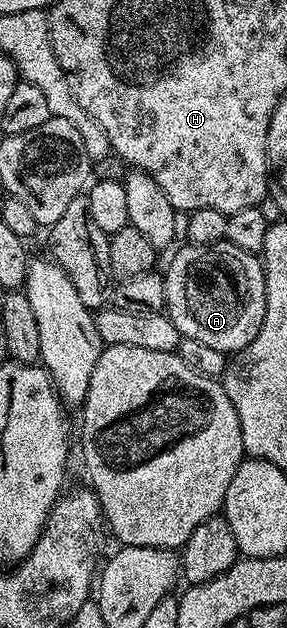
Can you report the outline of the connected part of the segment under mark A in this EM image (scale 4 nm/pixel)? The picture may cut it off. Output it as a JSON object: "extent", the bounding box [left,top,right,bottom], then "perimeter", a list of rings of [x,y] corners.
{"extent":[164,242,267,354],"perimeter":[[[227,242],[219,244],[186,243],[173,256],[169,269],[164,269],[165,307],[168,318],[178,328],[181,336],[196,338],[214,350],[226,354],[242,352],[259,334],[267,306],[265,266],[254,253],[239,250]]]}

